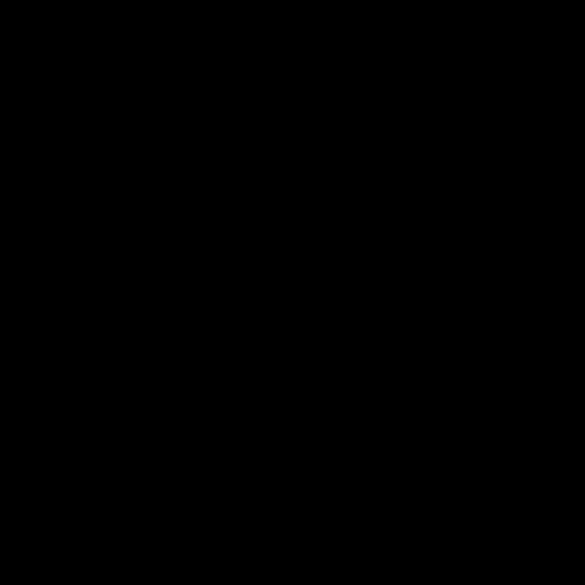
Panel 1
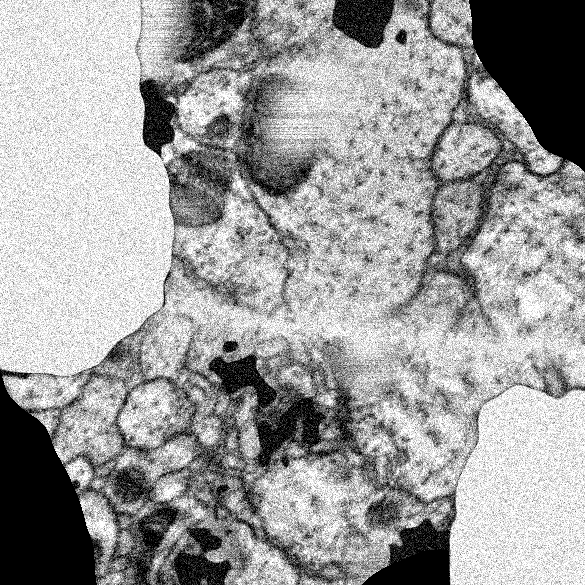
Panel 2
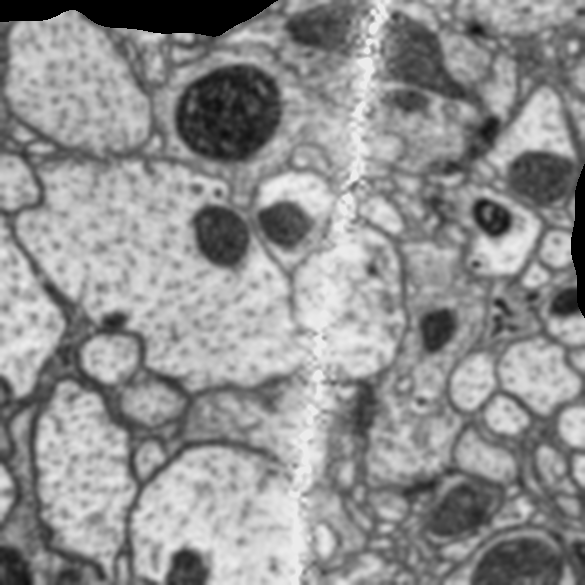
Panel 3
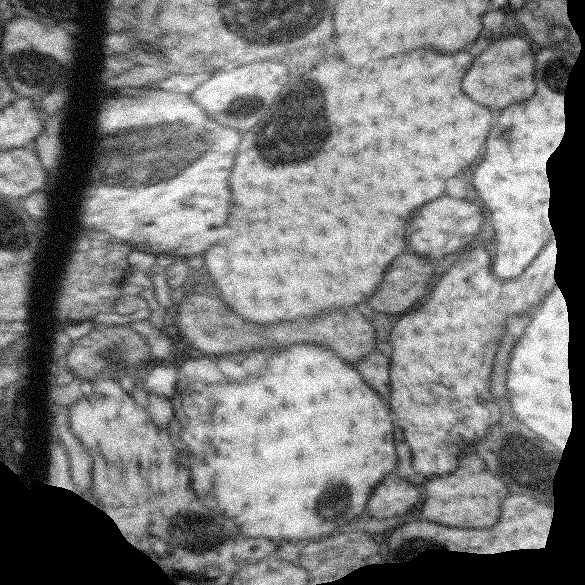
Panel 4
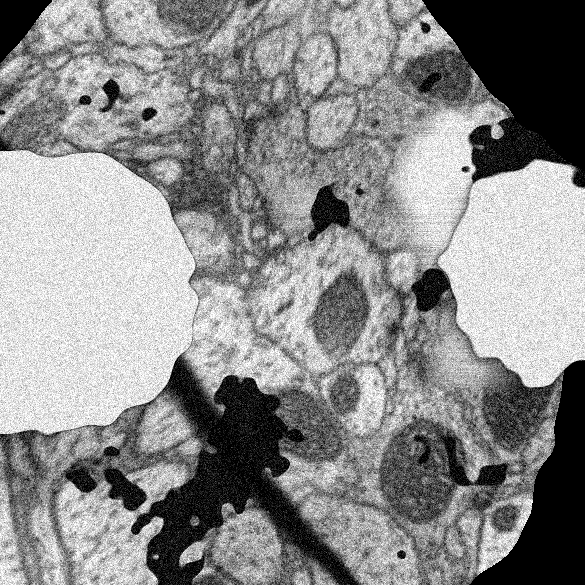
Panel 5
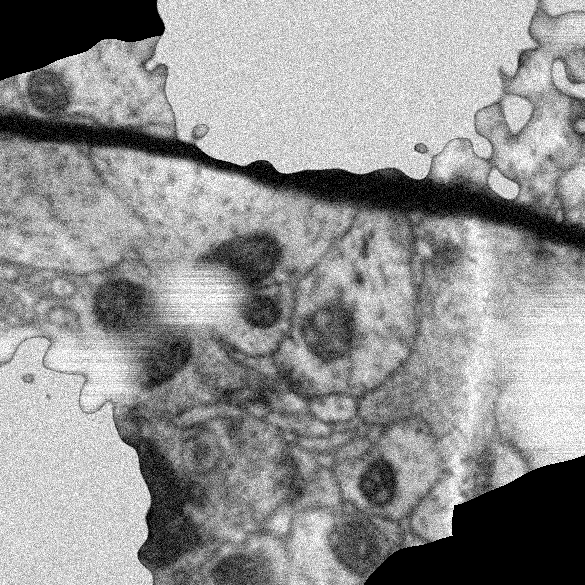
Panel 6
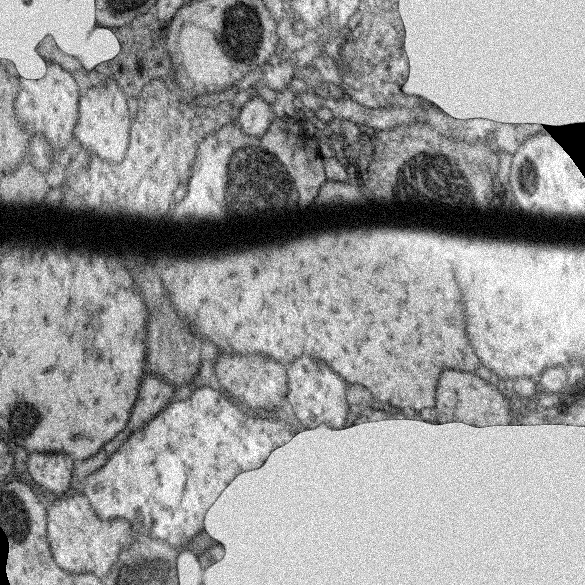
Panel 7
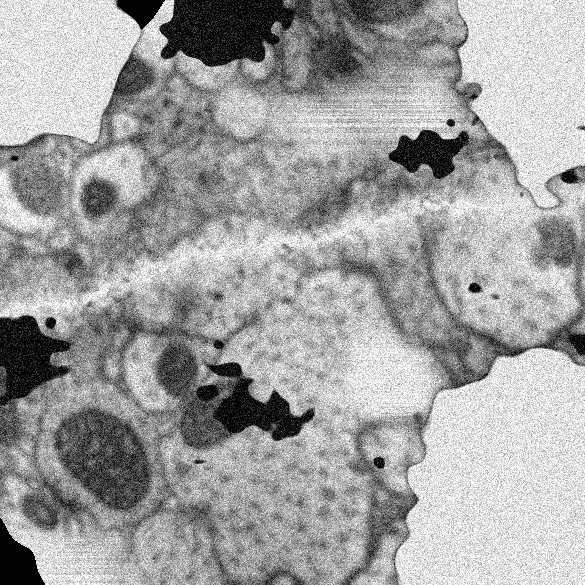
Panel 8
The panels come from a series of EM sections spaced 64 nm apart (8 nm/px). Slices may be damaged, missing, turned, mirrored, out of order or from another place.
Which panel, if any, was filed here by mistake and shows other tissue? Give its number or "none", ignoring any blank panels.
none

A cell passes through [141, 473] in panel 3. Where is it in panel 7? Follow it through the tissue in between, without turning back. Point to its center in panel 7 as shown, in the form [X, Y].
[153, 397]

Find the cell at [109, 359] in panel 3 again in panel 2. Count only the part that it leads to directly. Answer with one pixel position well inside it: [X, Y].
[469, 148]

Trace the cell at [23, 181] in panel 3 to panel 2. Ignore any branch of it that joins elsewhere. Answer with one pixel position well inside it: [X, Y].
[466, 13]

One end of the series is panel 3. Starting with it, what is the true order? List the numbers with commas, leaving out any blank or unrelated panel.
3, 8, 6, 5, 4, 7, 2

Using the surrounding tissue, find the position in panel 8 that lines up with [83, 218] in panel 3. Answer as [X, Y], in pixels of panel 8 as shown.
[270, 528]

